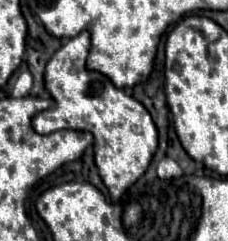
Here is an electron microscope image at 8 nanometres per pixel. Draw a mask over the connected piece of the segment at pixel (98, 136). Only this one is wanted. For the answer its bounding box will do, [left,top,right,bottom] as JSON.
[32,29,158,202]

